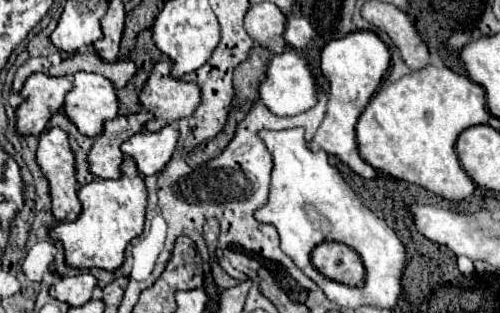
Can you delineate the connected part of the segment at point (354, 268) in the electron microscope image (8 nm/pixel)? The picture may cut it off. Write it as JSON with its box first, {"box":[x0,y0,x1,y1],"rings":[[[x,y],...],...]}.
{"box":[311,241,365,287],"rings":[[[323,241],[315,247],[311,259],[315,269],[333,281],[351,287],[361,287],[365,283],[365,267],[361,257],[343,243]]]}

